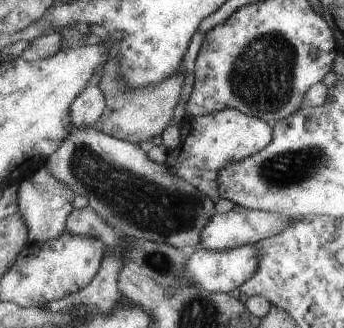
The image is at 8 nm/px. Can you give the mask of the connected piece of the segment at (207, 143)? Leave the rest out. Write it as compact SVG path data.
M234 108L198 117L185 115L180 124L182 145L178 150L168 151L166 164L170 171L188 180L188 183L200 188L200 191L217 201L220 198L221 171L233 161L240 162L268 147L274 137L273 131L273 126L267 121L246 115Z

